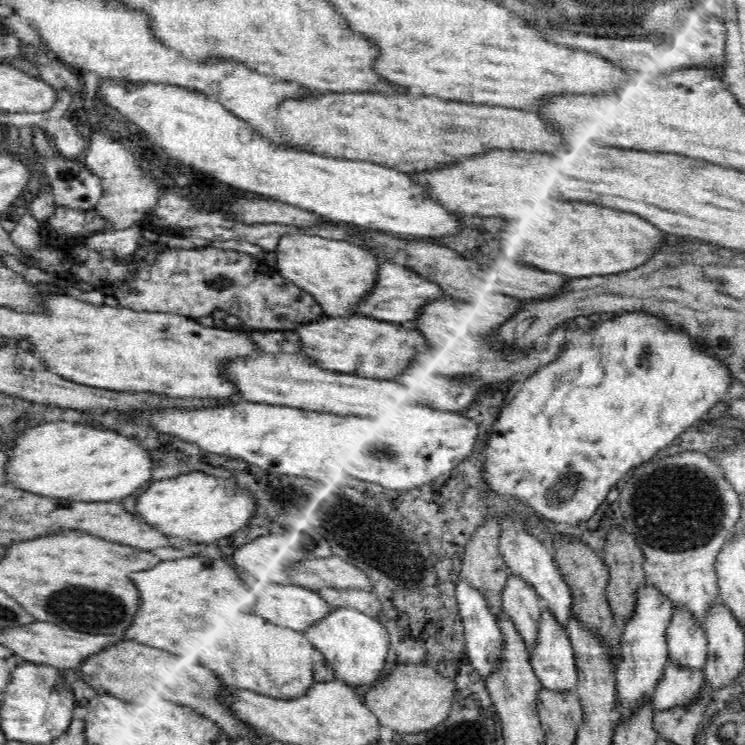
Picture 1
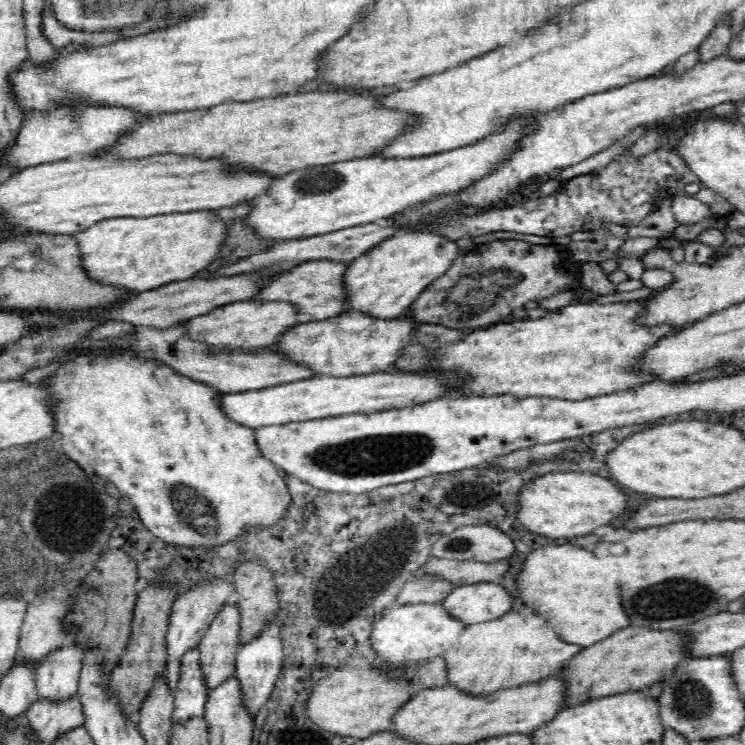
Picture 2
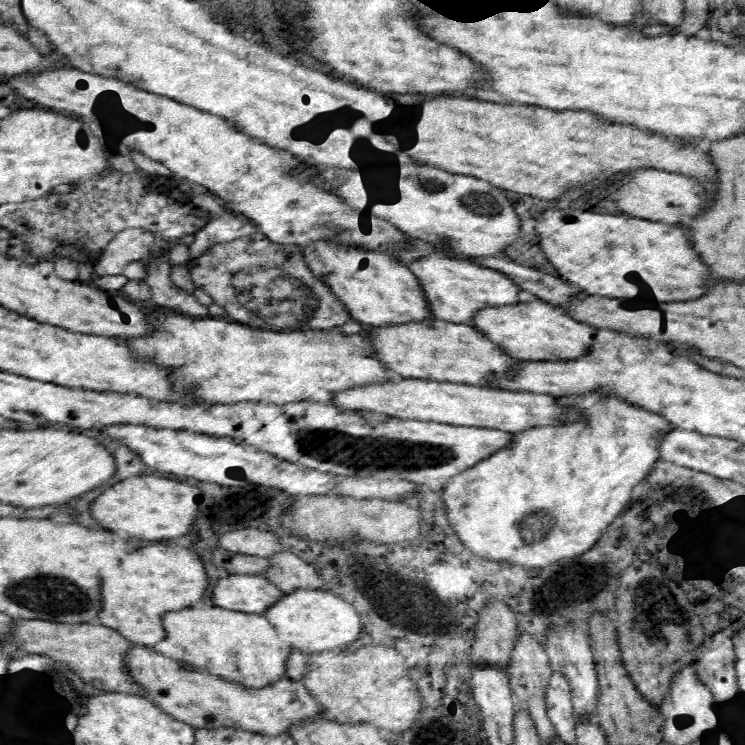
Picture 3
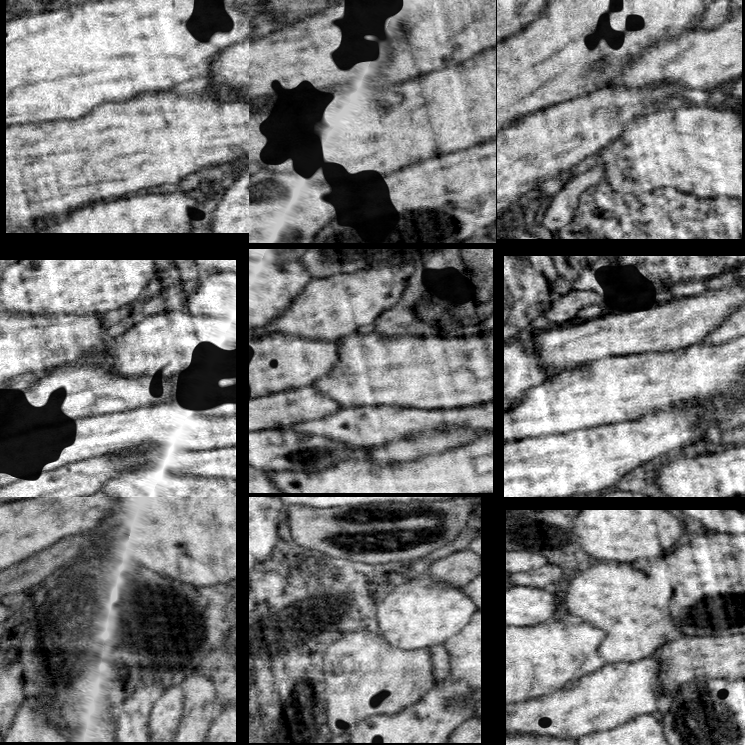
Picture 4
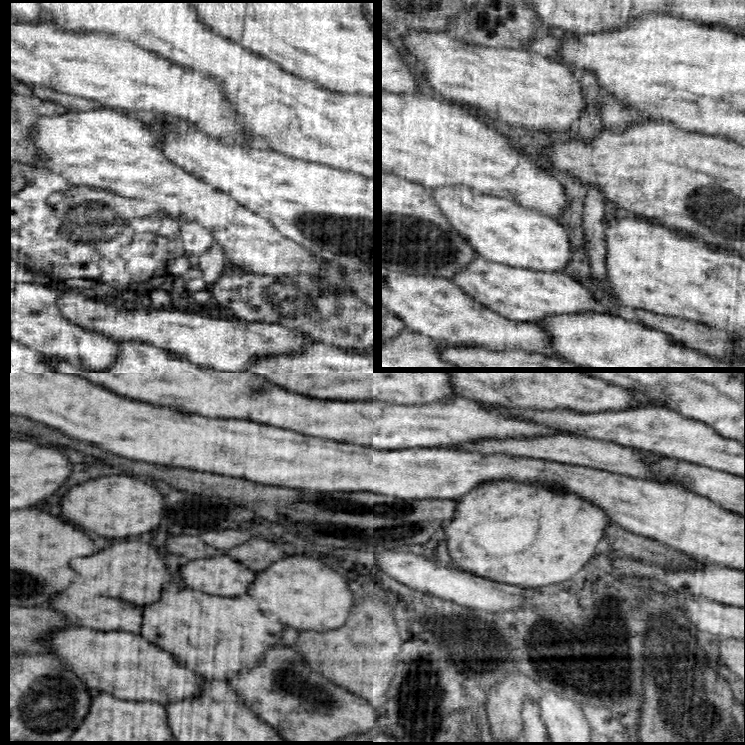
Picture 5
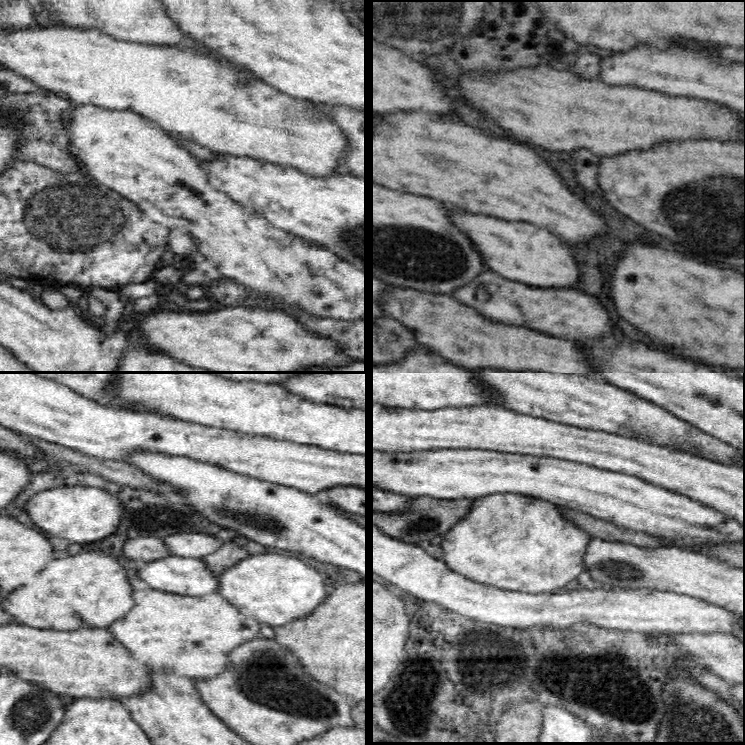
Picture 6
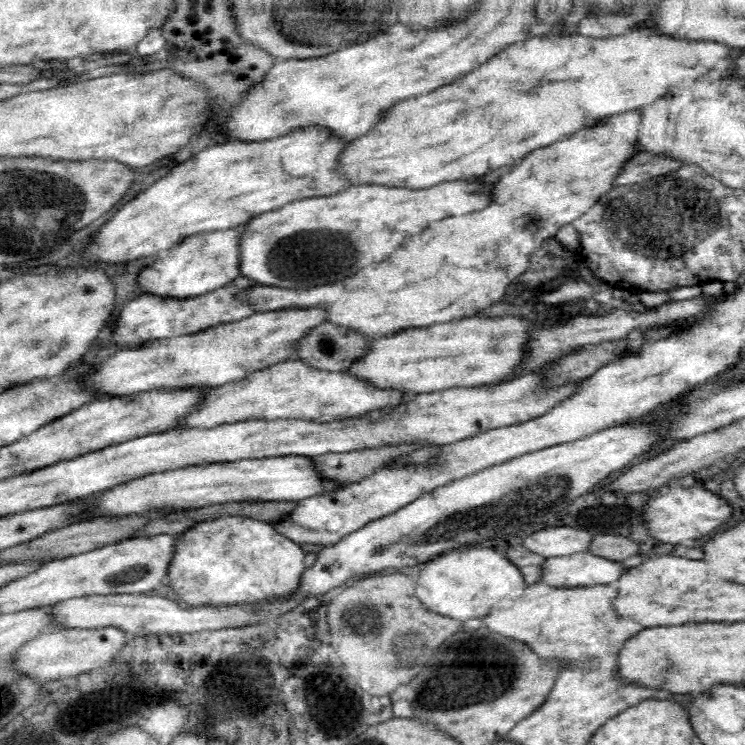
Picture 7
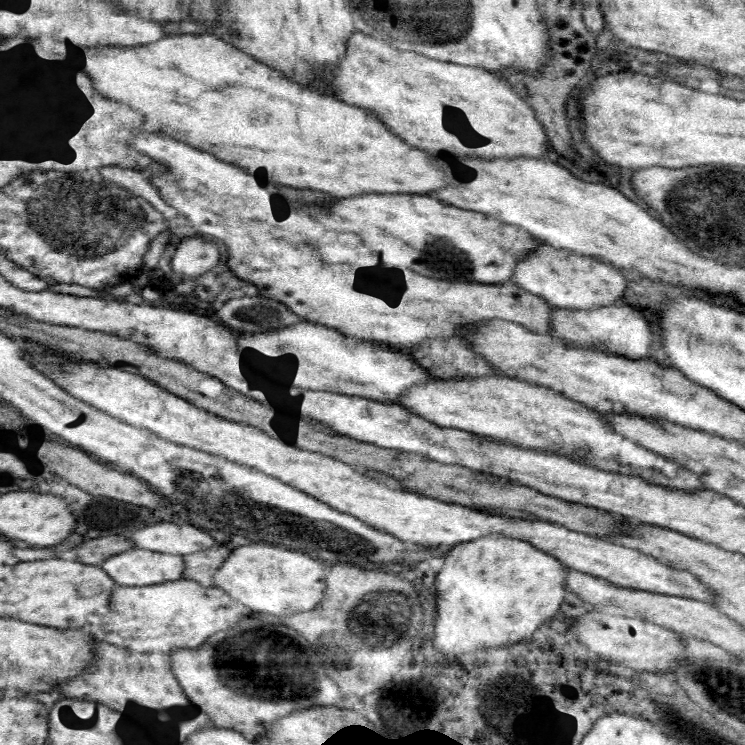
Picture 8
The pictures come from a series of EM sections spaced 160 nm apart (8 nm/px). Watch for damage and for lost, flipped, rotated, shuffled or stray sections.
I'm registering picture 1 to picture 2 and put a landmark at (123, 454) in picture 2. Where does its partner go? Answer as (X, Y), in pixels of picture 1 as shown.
(626, 448)

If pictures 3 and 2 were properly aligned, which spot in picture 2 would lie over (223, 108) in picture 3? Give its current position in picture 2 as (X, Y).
(521, 108)

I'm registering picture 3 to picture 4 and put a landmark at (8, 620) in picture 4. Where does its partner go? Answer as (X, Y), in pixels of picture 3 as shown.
(726, 630)

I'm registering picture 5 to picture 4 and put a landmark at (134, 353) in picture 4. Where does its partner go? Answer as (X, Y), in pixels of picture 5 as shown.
(609, 343)

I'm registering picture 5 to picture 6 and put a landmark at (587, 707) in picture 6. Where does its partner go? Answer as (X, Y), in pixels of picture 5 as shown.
(588, 707)

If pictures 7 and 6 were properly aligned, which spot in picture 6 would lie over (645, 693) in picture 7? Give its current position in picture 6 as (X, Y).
(91, 694)

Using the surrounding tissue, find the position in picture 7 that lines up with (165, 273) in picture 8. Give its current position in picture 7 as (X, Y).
(579, 273)

